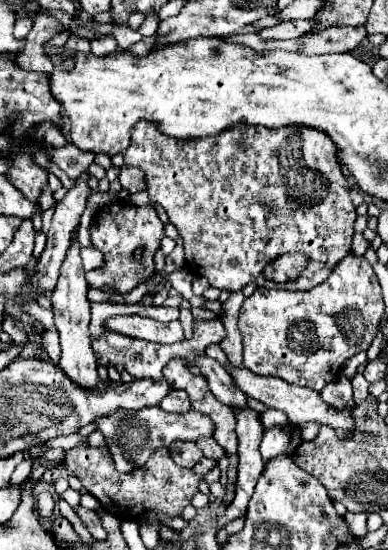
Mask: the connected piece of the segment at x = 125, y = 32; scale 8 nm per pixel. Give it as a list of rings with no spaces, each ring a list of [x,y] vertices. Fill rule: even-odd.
[[[112,21],[114,25],[114,30],[112,36],[116,39],[118,46],[123,50],[128,49],[131,45],[142,39],[142,36],[129,28],[126,24],[118,24],[115,21]]]

